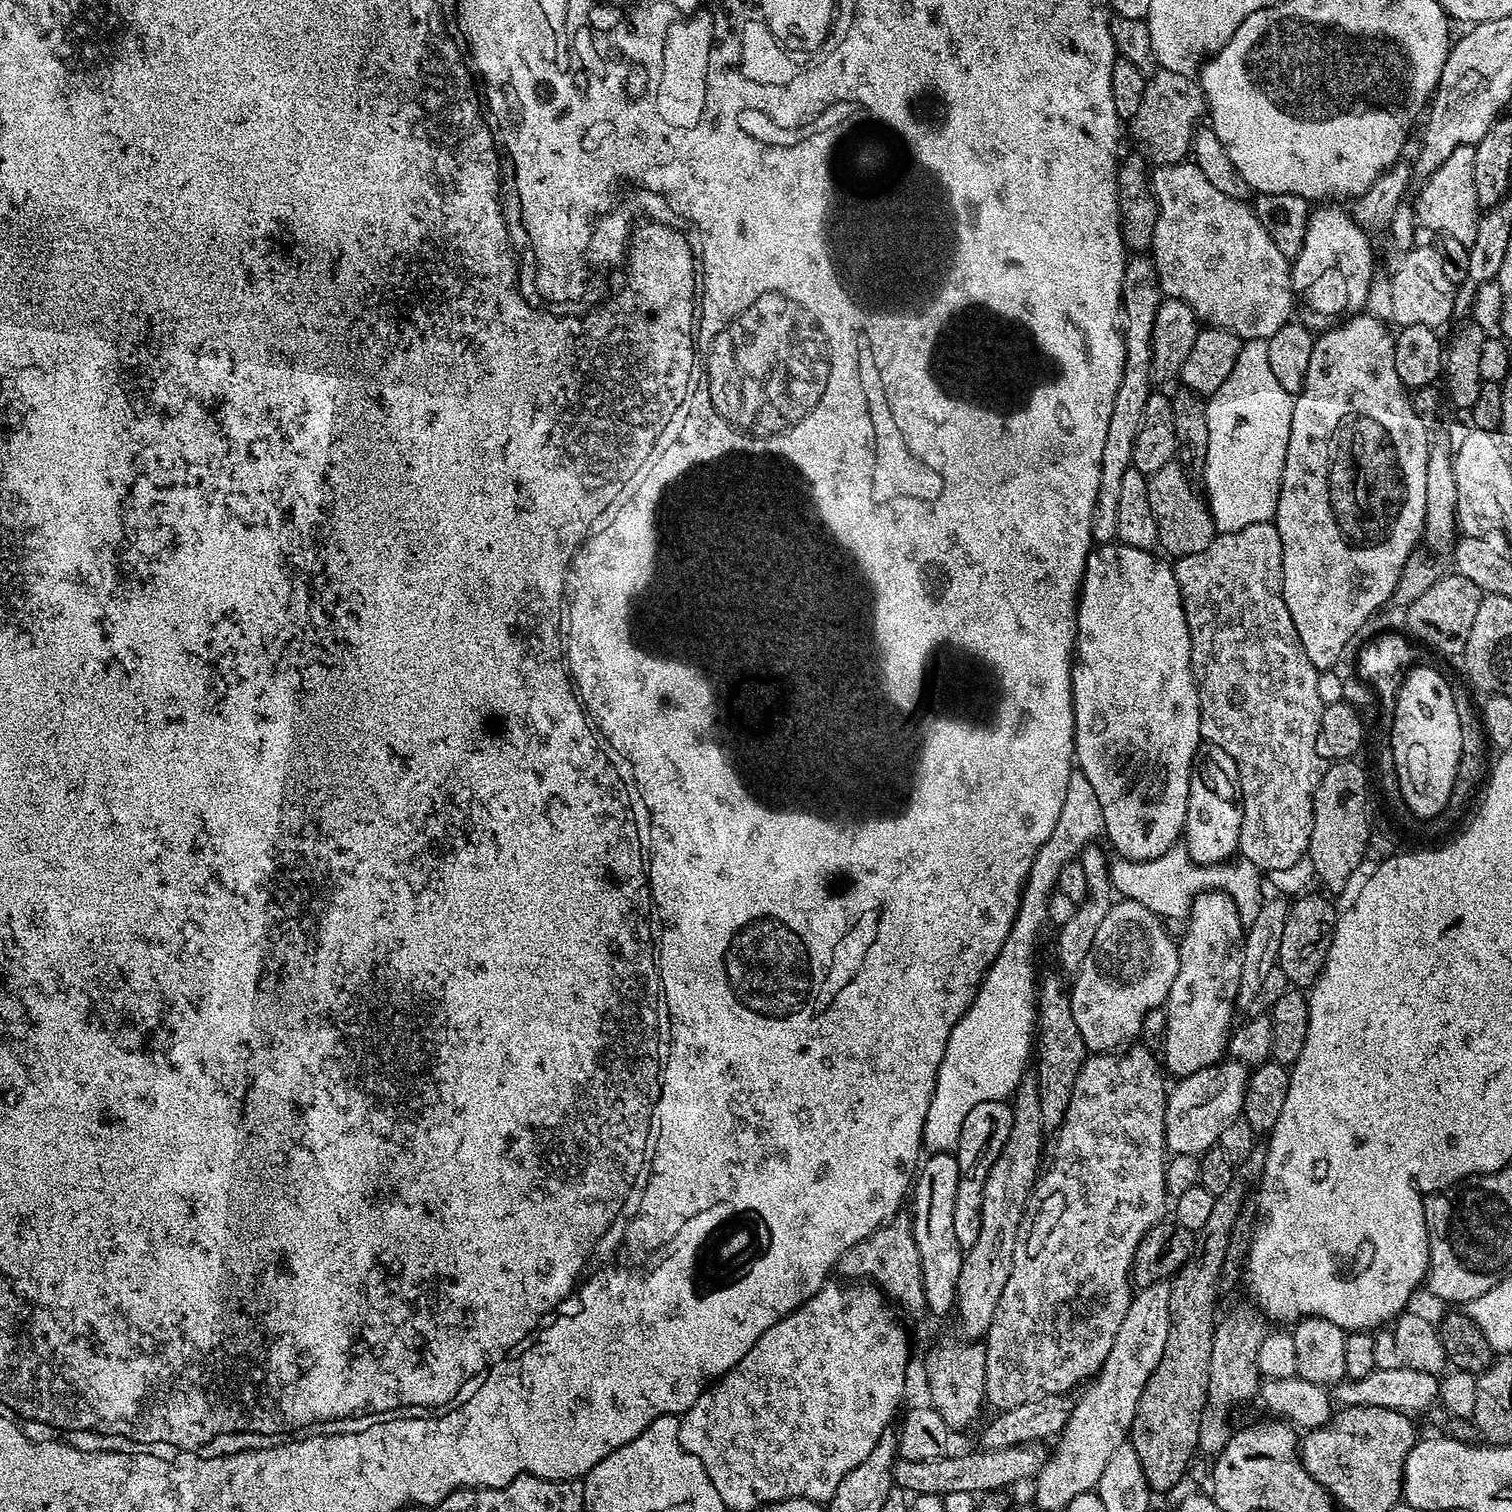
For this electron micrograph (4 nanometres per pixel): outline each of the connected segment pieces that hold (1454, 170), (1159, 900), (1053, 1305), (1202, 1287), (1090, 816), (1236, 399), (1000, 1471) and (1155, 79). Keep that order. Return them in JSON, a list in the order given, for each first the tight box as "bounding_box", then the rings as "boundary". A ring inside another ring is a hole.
[{"bounding_box":[1414,146,1482,245],"boundary":[[[1458,146],[1432,174],[1419,185],[1420,193],[1414,203],[1414,215],[1421,229],[1429,228],[1436,236],[1454,238],[1469,245],[1478,235],[1478,222],[1482,215],[1474,190],[1474,147]]]},{"bounding_box":[1114,842,1266,922],"boundary":[[[1183,842],[1170,846],[1170,850],[1166,850],[1166,854],[1162,854],[1162,858],[1150,858],[1149,860],[1121,859],[1119,863],[1116,872],[1114,868],[1115,891],[1121,897],[1138,901],[1139,904],[1146,906],[1161,918],[1169,918],[1168,916],[1187,917],[1188,913],[1192,911],[1193,899],[1205,890],[1244,888],[1242,916],[1245,921],[1251,922],[1254,918],[1258,918],[1266,899],[1264,884],[1260,881],[1262,873],[1260,869],[1254,866],[1254,862],[1236,858],[1231,863],[1197,864],[1188,853],[1187,844]]]},{"bounding_box":[984,1046,1170,1410],"boundary":[[[1128,1046],[1123,1050],[1089,1055],[1074,1082],[1074,1094],[1070,1094],[1070,1106],[1066,1110],[1064,1120],[1059,1128],[1055,1129],[1056,1145],[1053,1148],[1051,1145],[1050,1159],[1041,1171],[1040,1179],[1036,1181],[1032,1196],[1028,1200],[1028,1208],[1024,1212],[1018,1238],[1014,1242],[1010,1278],[1006,1278],[1006,1290],[1002,1290],[1002,1298],[998,1298],[998,1310],[994,1310],[994,1322],[990,1322],[990,1330],[984,1344],[985,1394],[987,1403],[989,1405],[992,1403],[993,1409],[1003,1410],[1022,1406],[1022,1402],[1030,1402],[1042,1395],[1068,1394],[1073,1391],[1071,1388],[1075,1384],[1083,1385],[1089,1378],[1095,1377],[1114,1346],[1114,1338],[1118,1338],[1118,1326],[1122,1326],[1122,1318],[1126,1318],[1126,1310],[1130,1310],[1130,1302],[1134,1295],[1131,1274],[1135,1250],[1142,1242],[1143,1235],[1155,1224],[1163,1221],[1166,1216],[1164,1211],[1167,1208],[1169,1211],[1170,1208],[1170,1197],[1164,1181],[1166,1163],[1164,1131],[1166,1130],[1166,1106],[1168,1105],[1166,1087],[1164,1088],[1165,1073],[1162,1071],[1162,1064],[1157,1053],[1155,1056],[1148,1048],[1136,1047]]]},{"bounding_box":[1130,1146,1267,1493],"boundary":[[[1257,1146],[1240,1164],[1235,1165],[1235,1180],[1228,1190],[1216,1198],[1206,1226],[1198,1234],[1188,1261],[1170,1280],[1170,1326],[1166,1334],[1166,1350],[1158,1358],[1158,1366],[1150,1374],[1130,1433],[1130,1443],[1148,1476],[1153,1493],[1168,1492],[1184,1476],[1192,1455],[1197,1455],[1200,1443],[1200,1415],[1208,1403],[1208,1375],[1212,1335],[1216,1333],[1216,1299],[1221,1299],[1219,1275],[1226,1257],[1234,1220],[1242,1209],[1248,1187],[1255,1185],[1266,1166],[1267,1147]]]},{"bounding_box":[1014,770,1104,940],"boundary":[[[1073,770],[1070,774],[1070,782],[1066,786],[1066,798],[1062,802],[1062,814],[1058,814],[1058,822],[1054,822],[1054,830],[1050,838],[1038,850],[1030,866],[1024,891],[1020,893],[1018,914],[1014,918],[1016,940],[1032,940],[1032,908],[1036,908],[1036,904],[1040,904],[1040,899],[1053,891],[1062,866],[1068,863],[1070,858],[1079,854],[1086,845],[1097,839],[1096,832],[1098,836],[1103,823],[1104,819],[1094,789],[1090,787],[1090,782],[1086,782],[1086,778],[1079,770]]]},{"bounding_box":[1202,341,1293,533],"boundary":[[[1243,341],[1234,370],[1230,370],[1226,382],[1207,397],[1204,405],[1210,442],[1206,446],[1202,473],[1203,491],[1217,533],[1237,532],[1275,517],[1282,466],[1286,462],[1292,402],[1293,397],[1276,387],[1270,375],[1268,341]]]},{"bounding_box":[892,1443,1045,1498],"boundary":[[[1035,1443],[1019,1444],[1018,1446],[1010,1446],[1009,1448],[984,1448],[980,1452],[968,1452],[965,1456],[952,1456],[953,1454],[945,1454],[937,1460],[930,1462],[910,1462],[909,1460],[900,1458],[892,1467],[892,1479],[897,1489],[903,1490],[908,1494],[916,1496],[939,1496],[943,1498],[946,1494],[970,1494],[975,1497],[979,1492],[983,1494],[997,1493],[1000,1488],[1010,1484],[1020,1484],[1023,1480],[1031,1481],[1033,1477],[1040,1471],[1040,1465],[1044,1463],[1045,1453],[1040,1453]]]},{"bounding_box":[1130,68,1205,165],"boundary":[[[1160,68],[1147,77],[1146,90],[1130,128],[1133,138],[1144,147],[1143,155],[1153,165],[1179,164],[1191,153],[1193,131],[1205,116],[1204,92],[1199,83],[1189,73]]]}]

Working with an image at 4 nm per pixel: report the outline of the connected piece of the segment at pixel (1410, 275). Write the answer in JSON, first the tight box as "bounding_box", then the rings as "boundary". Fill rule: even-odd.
{"bounding_box":[1387,246,1457,330],"boundary":[[[1413,246],[1403,253],[1400,265],[1390,272],[1390,306],[1387,311],[1392,315],[1391,323],[1400,328],[1406,326],[1430,326],[1437,330],[1448,318],[1453,317],[1453,304],[1456,301],[1457,285],[1446,278],[1442,262],[1438,262],[1435,247],[1419,248]]]}

